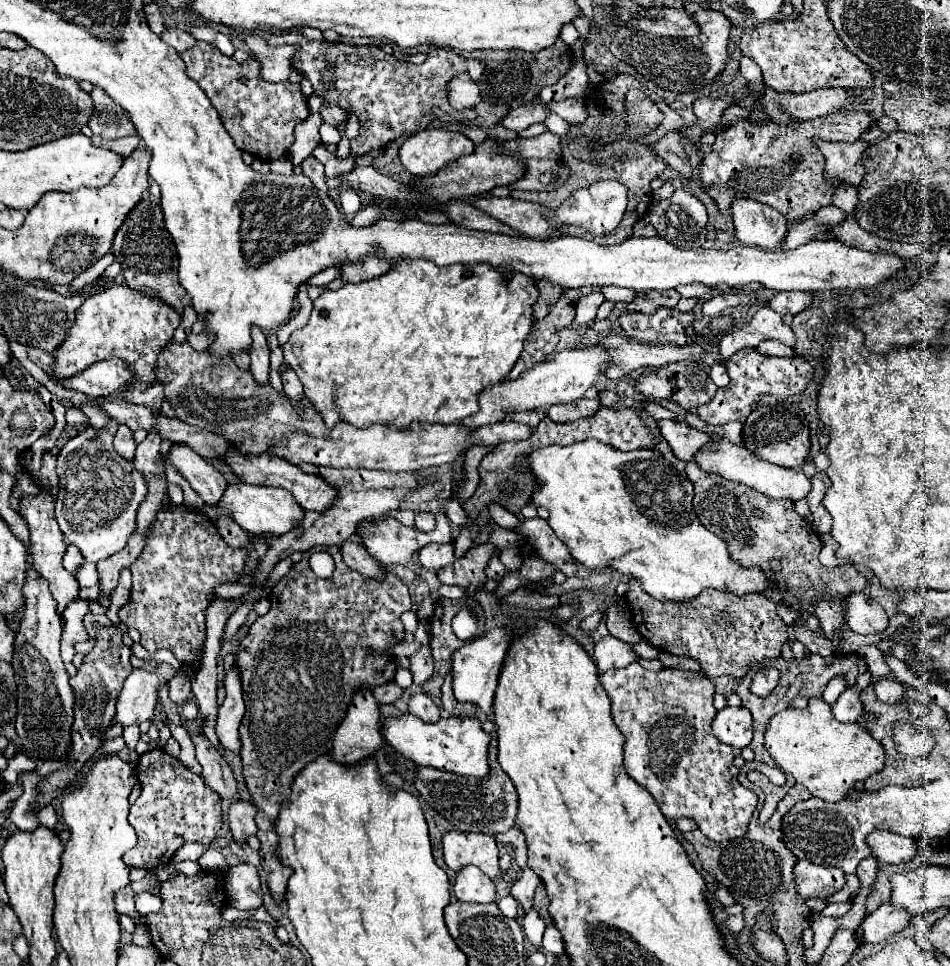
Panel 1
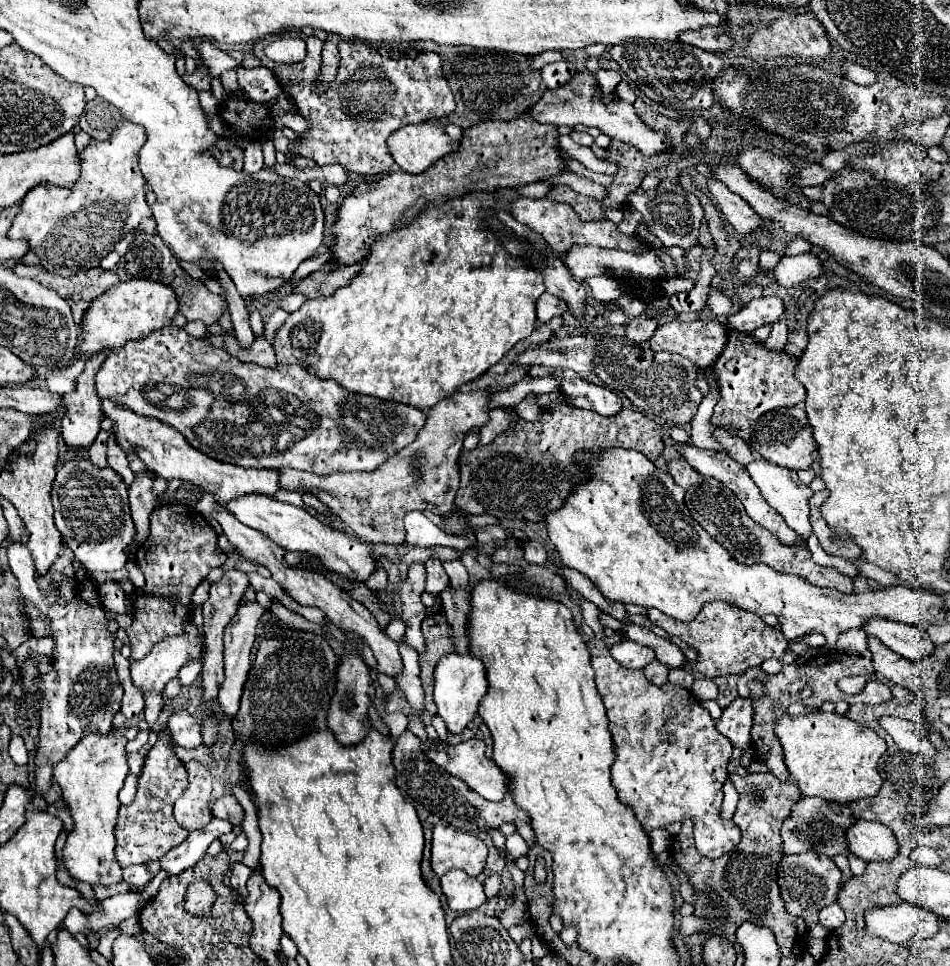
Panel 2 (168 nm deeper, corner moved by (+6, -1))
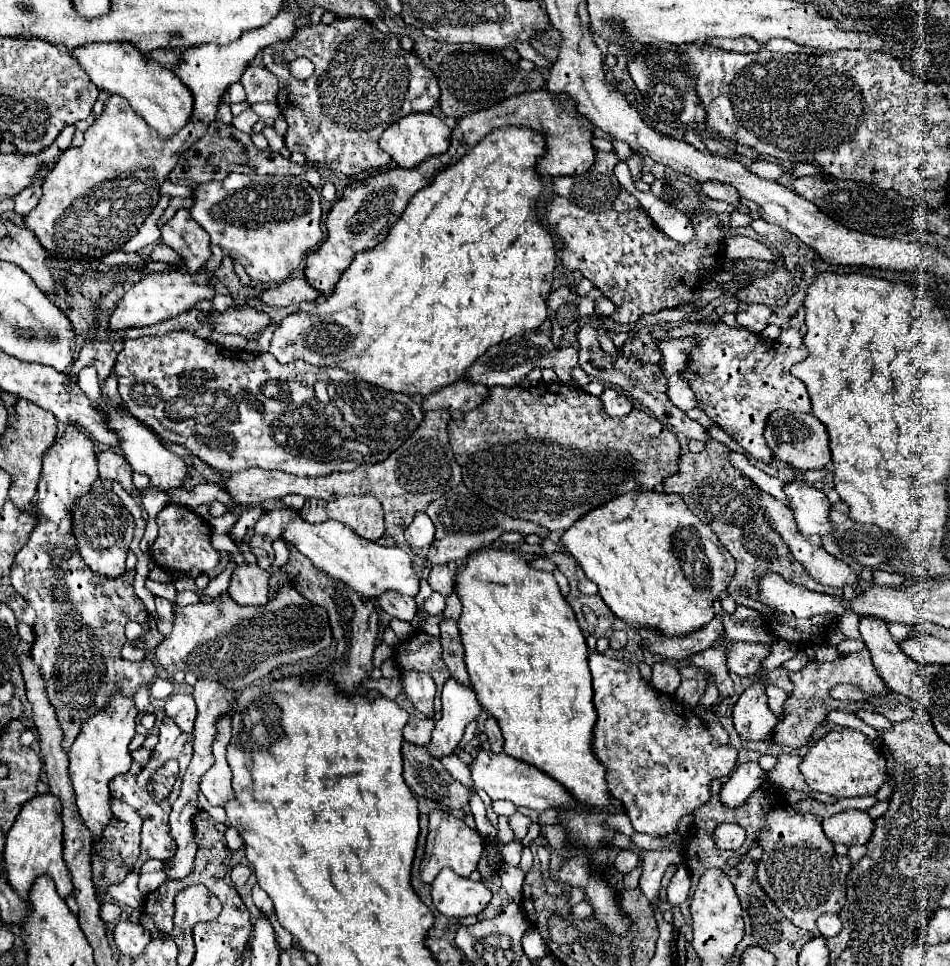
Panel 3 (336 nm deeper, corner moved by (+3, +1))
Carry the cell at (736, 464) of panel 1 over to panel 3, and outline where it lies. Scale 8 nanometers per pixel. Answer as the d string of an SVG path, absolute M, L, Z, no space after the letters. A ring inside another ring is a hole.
M793 481L785 485L785 493L791 501L799 531L805 535L819 535L827 553L839 555L841 547L833 539L833 523L829 521L831 503L827 501L827 495L803 481Z

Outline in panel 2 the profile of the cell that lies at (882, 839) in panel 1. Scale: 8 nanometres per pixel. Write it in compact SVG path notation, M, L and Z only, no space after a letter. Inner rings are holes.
M858 819L848 829L850 853L864 861L892 861L898 855L898 841L894 833L874 821Z

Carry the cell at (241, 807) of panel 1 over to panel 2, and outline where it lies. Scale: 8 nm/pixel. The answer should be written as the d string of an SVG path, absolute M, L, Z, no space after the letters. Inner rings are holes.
M234 795L218 797L212 805L212 815L218 817L218 819L230 821L234 827L242 825L242 819L244 819L244 811L242 811L242 807L240 807L240 803L236 801Z

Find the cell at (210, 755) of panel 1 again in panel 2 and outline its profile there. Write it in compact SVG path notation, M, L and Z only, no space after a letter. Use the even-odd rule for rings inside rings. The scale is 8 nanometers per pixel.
M184 709L170 715L168 729L172 731L172 739L184 749L196 749L202 745L202 733L198 721Z

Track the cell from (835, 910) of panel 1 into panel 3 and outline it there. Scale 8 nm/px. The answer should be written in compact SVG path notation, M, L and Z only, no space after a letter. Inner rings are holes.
M821 915L821 919L817 919L817 927L819 927L821 937L825 937L825 939L835 937L841 931L839 915Z

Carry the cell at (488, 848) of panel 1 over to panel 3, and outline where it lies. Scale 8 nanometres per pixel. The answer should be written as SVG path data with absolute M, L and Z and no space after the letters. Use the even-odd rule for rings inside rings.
M431 809L429 811L429 835L425 845L425 855L419 869L419 881L429 885L443 867L451 867L457 875L469 877L477 869L477 861L483 851L483 841L475 829L469 829L463 819L453 817L449 811Z

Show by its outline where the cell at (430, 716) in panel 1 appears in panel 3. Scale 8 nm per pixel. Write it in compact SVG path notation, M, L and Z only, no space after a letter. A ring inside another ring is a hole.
M411 719L405 729L403 729L403 739L407 743L413 743L413 745L425 745L429 743L429 735L435 727L435 721L433 719Z

